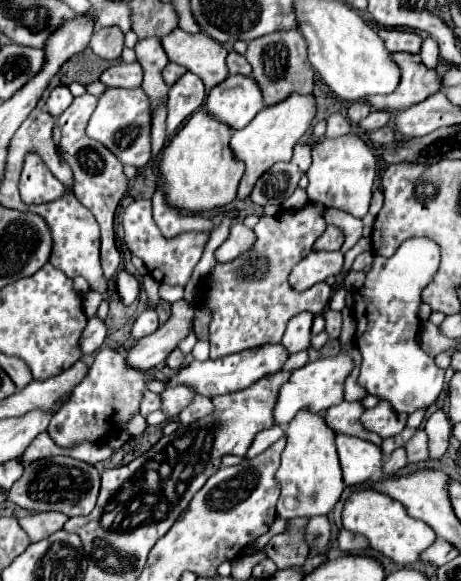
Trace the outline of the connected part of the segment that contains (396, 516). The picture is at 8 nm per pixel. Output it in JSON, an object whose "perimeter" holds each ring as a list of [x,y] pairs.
{"perimeter":[[[377,490],[355,492],[345,502],[343,528],[349,532],[355,532],[355,534],[363,534],[365,538],[371,540],[371,546],[377,552],[383,552],[383,556],[387,556],[389,560],[393,560],[397,564],[415,562],[419,558],[419,554],[437,538],[435,532],[423,520],[415,520],[413,516],[407,514],[407,510],[397,500],[393,500],[391,496],[381,494]]]}

